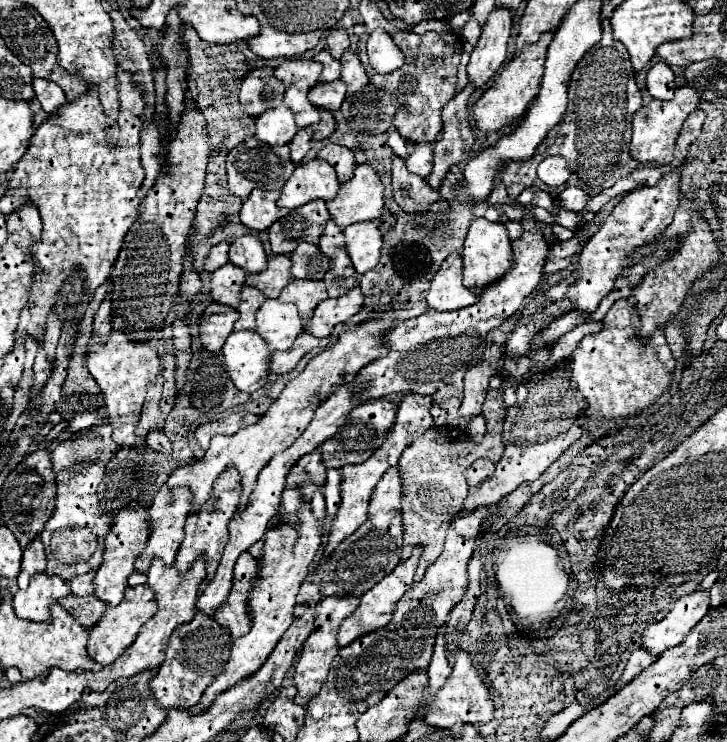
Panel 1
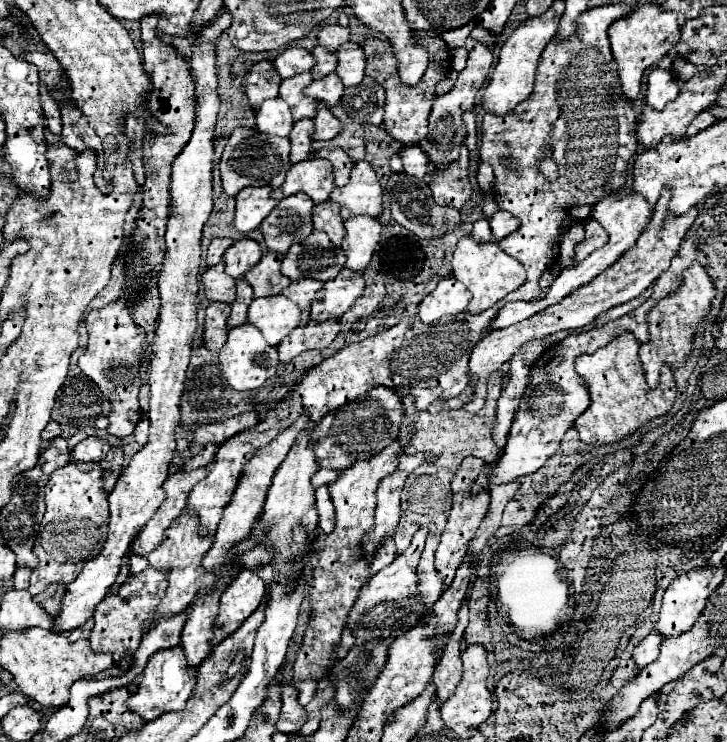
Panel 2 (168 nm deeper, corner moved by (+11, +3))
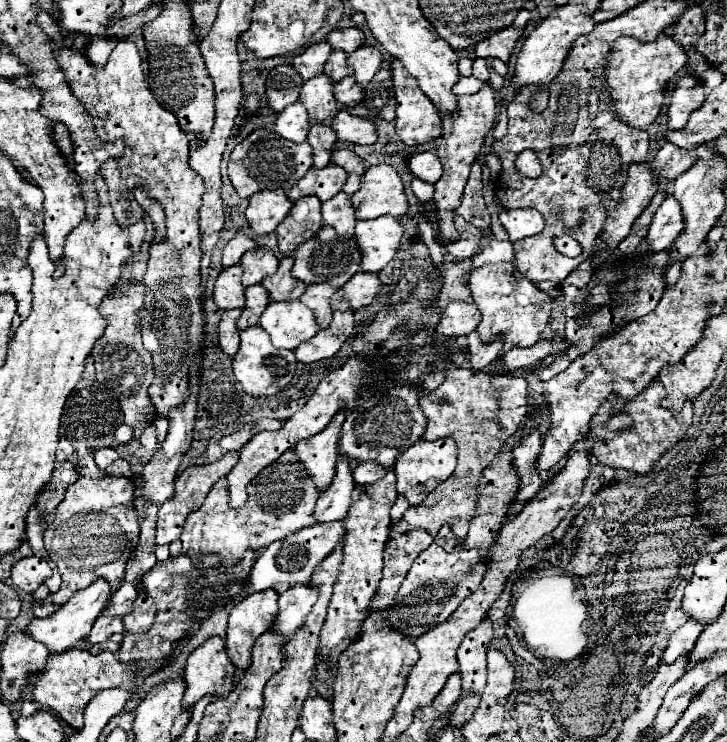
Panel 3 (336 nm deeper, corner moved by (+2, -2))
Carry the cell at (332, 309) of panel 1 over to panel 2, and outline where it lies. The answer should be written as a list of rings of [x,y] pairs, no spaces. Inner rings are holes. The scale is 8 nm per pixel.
[[[343,269],[337,279],[327,281],[323,289],[315,293],[311,303],[311,319],[325,321],[329,317],[341,317],[355,303],[355,299],[363,295],[363,289],[363,273]]]

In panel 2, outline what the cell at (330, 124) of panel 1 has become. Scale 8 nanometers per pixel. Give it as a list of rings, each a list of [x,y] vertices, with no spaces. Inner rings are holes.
[[[321,107],[315,117],[315,135],[313,137],[327,141],[327,139],[337,137],[341,131],[343,131],[343,123],[327,107]]]

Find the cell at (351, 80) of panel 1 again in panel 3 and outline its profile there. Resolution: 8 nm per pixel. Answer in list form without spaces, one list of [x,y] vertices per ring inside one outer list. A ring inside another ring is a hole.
[[[360,46],[356,52],[348,56],[348,64],[354,68],[354,78],[358,86],[364,88],[372,80],[372,76],[380,70],[382,60],[384,58],[380,50],[374,46]]]

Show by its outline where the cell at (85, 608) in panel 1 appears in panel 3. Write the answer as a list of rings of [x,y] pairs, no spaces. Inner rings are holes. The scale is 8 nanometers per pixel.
[[[123,633],[122,634],[112,634],[108,637],[108,639],[102,643],[94,644],[90,649],[89,652],[91,654],[98,654],[102,650],[108,650],[112,653],[115,653],[118,648],[120,648],[120,644],[123,640]]]

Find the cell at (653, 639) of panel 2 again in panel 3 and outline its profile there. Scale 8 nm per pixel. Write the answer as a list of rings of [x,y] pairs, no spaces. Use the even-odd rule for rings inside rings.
[[[688,620],[684,626],[680,626],[670,638],[668,638],[668,646],[660,656],[662,664],[672,664],[678,656],[686,654],[686,650],[692,650],[696,638],[700,636],[700,632],[704,630],[706,622],[694,622]]]

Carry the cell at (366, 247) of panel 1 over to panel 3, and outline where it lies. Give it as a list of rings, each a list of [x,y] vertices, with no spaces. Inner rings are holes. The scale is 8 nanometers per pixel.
[[[392,216],[358,220],[354,238],[358,242],[358,248],[362,250],[360,270],[378,274],[394,258],[402,238],[402,226]]]

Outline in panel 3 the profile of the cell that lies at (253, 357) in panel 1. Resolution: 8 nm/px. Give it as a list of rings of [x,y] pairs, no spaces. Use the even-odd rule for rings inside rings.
[[[252,326],[240,332],[240,350],[234,356],[234,374],[250,396],[272,396],[280,388],[292,382],[296,372],[296,358],[292,350],[278,350],[272,346],[270,336],[260,326]]]

